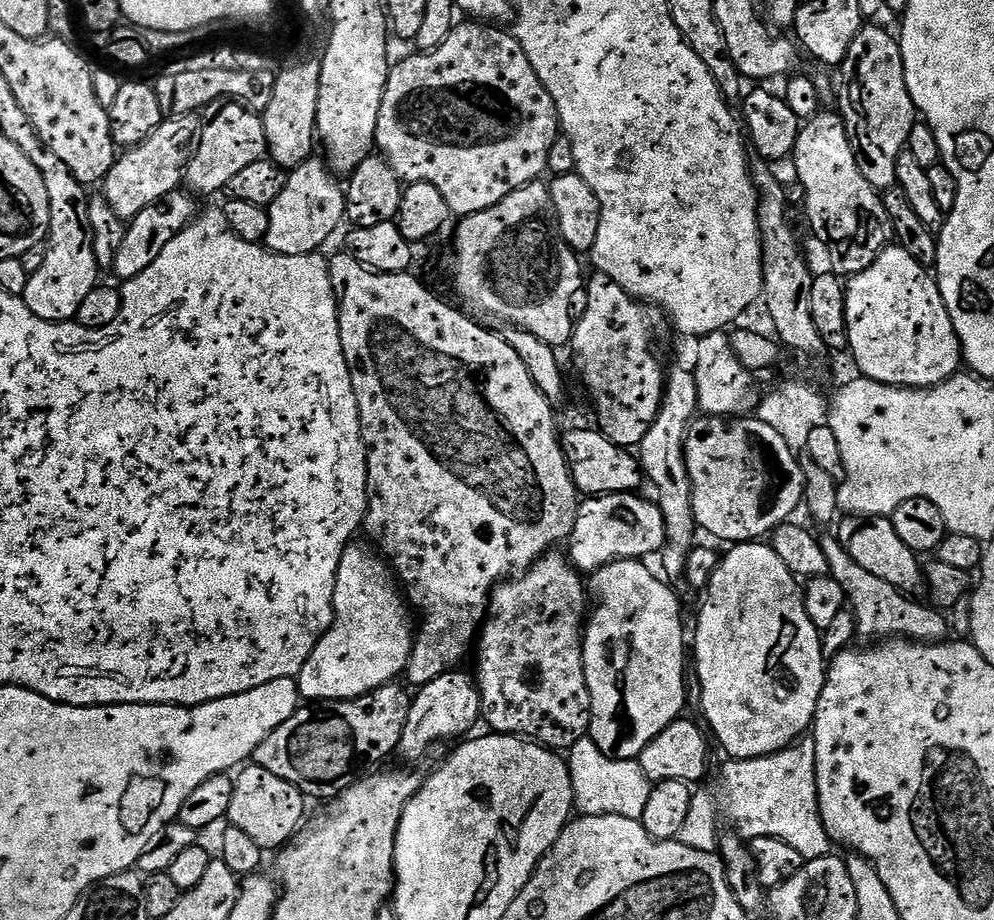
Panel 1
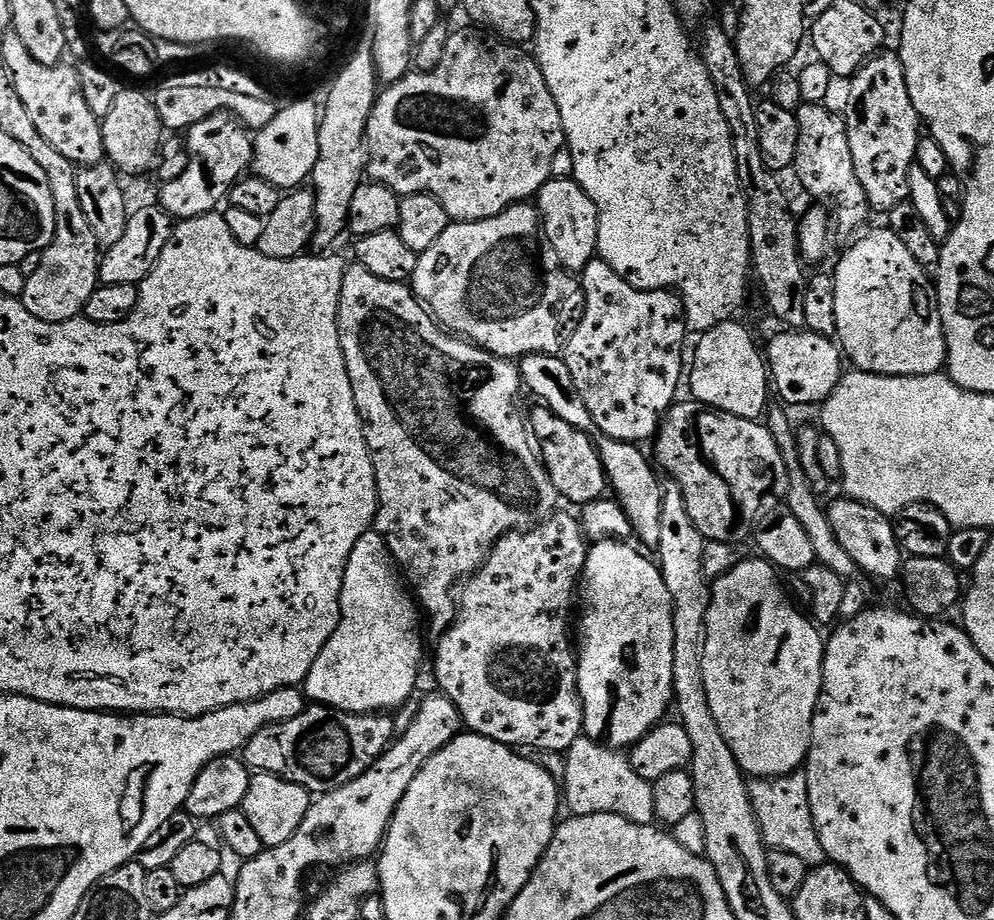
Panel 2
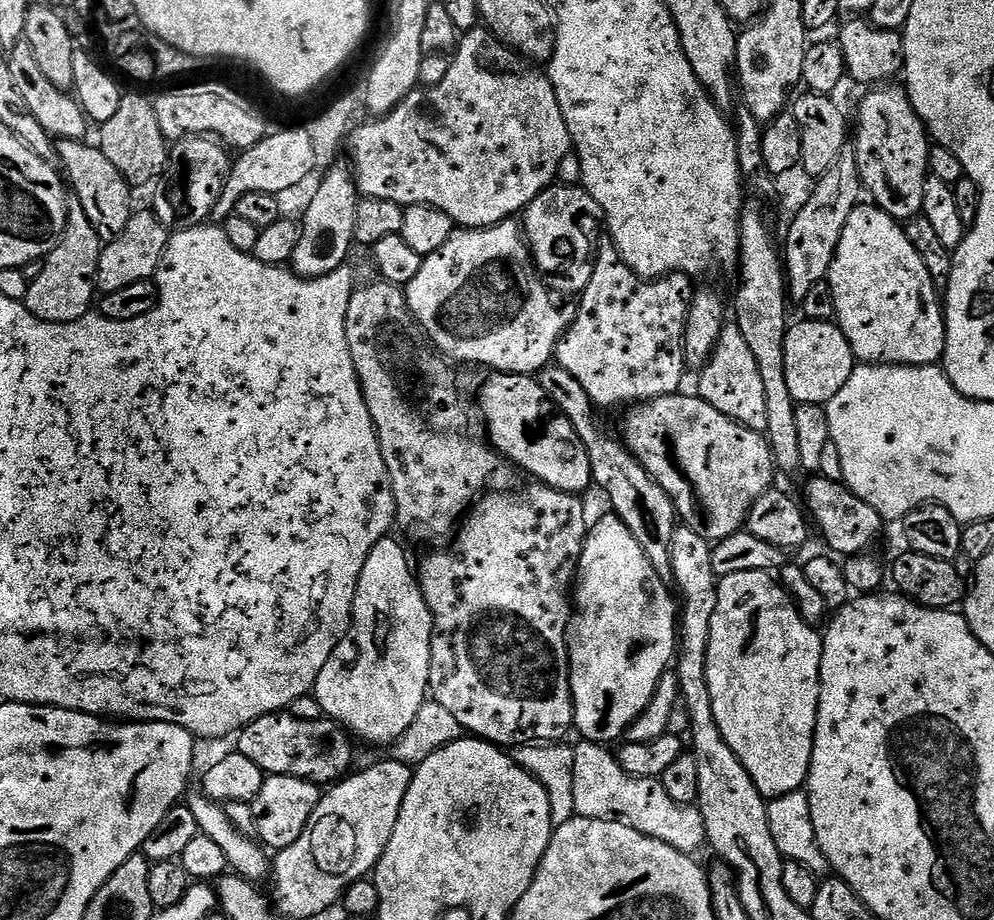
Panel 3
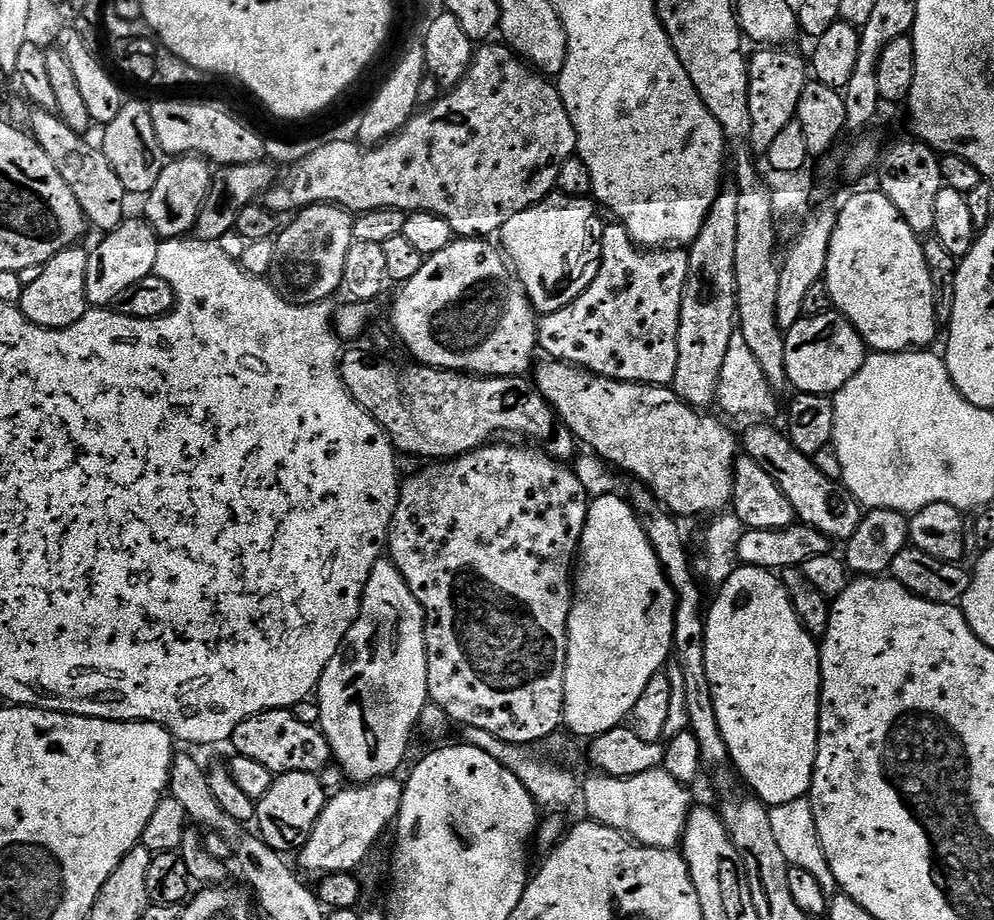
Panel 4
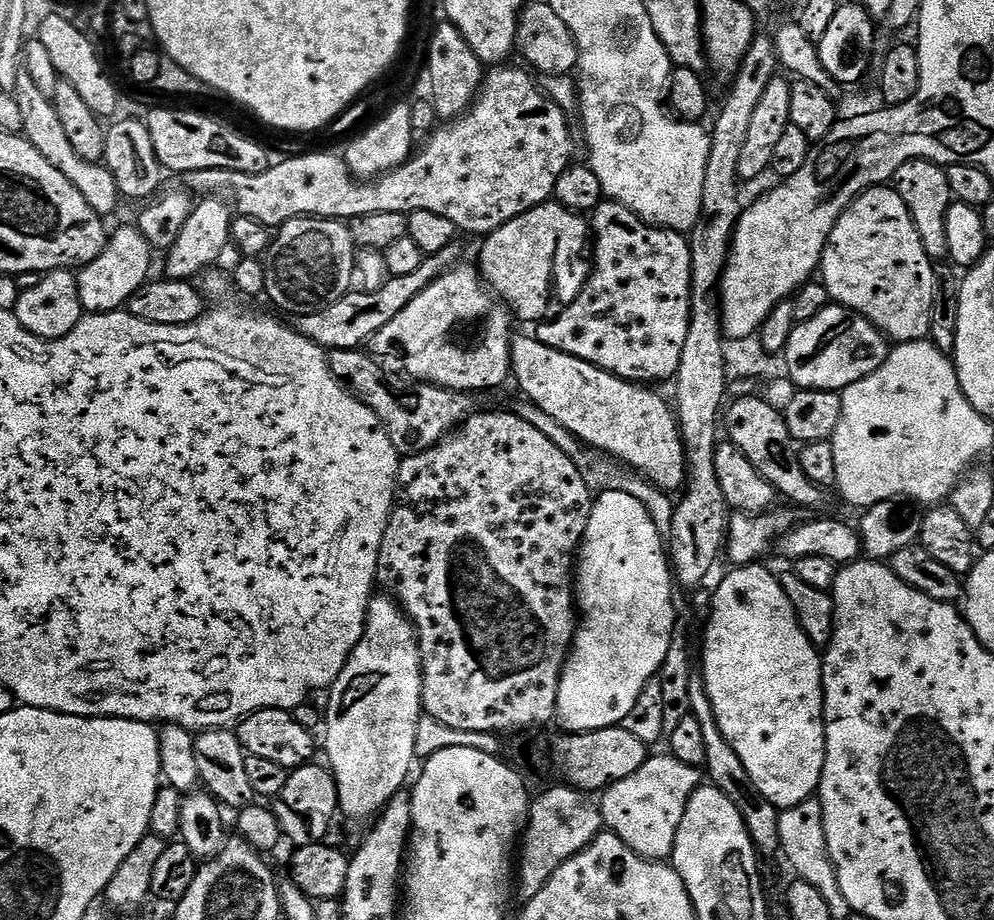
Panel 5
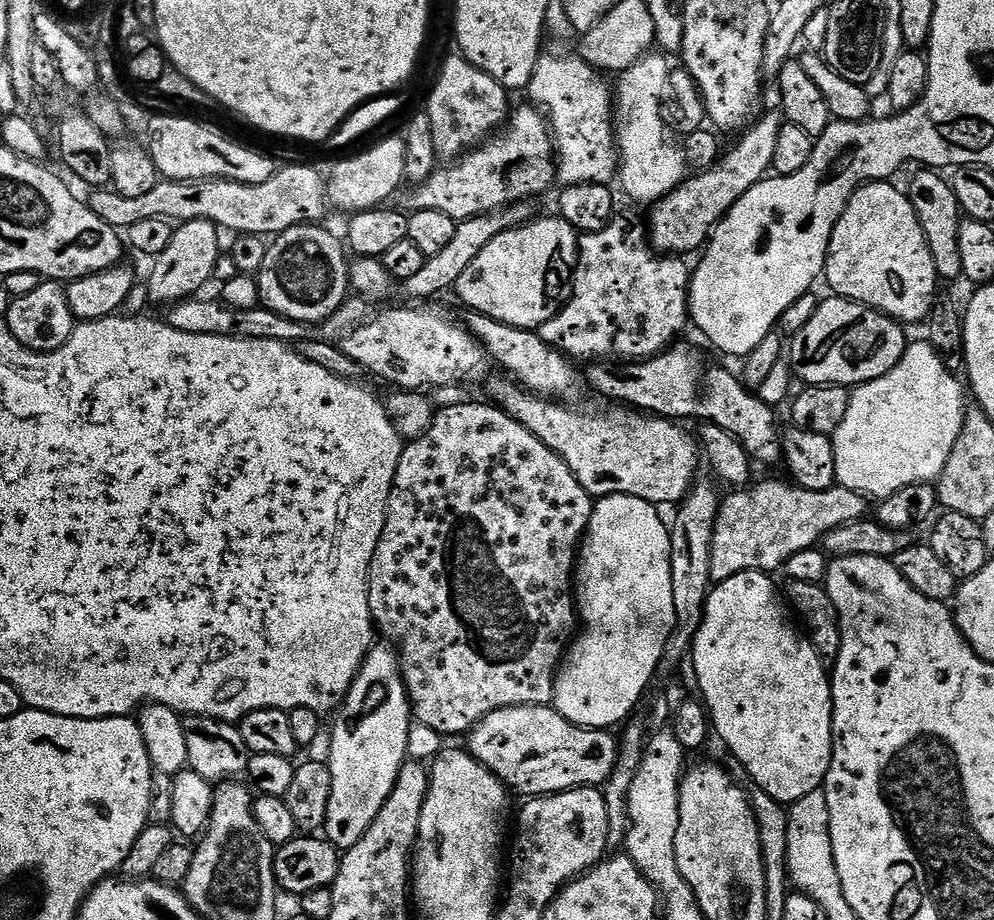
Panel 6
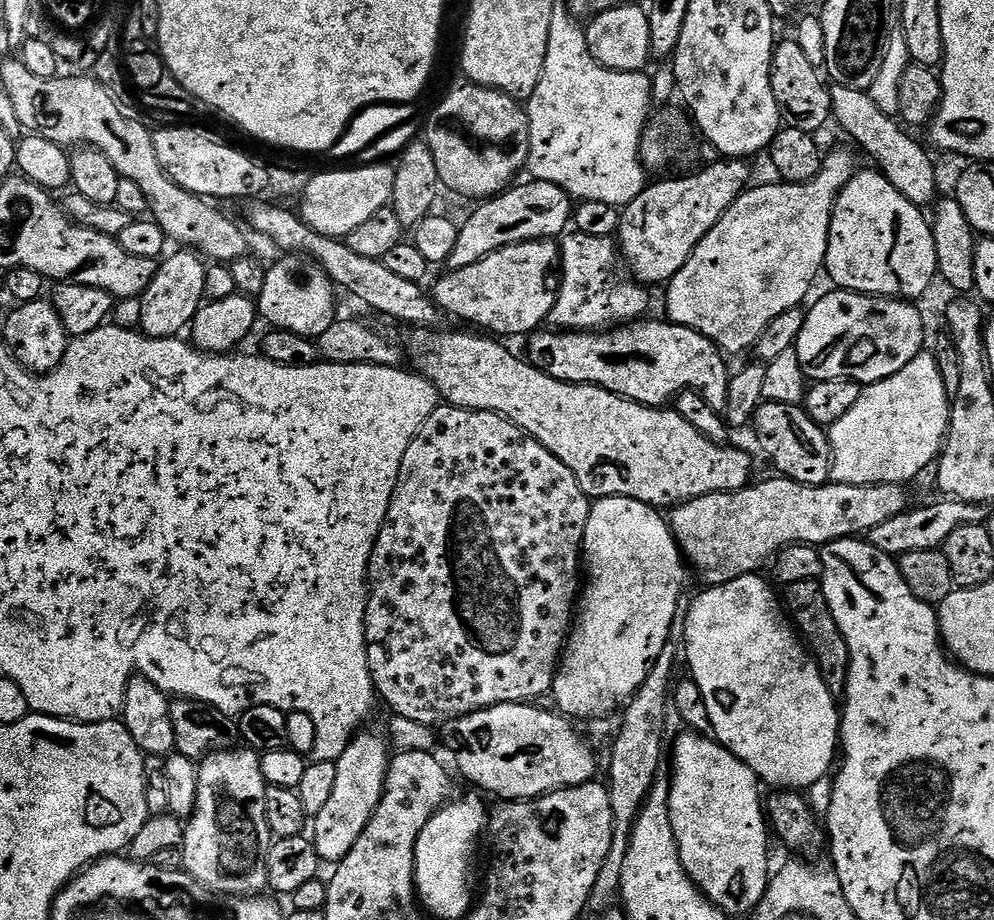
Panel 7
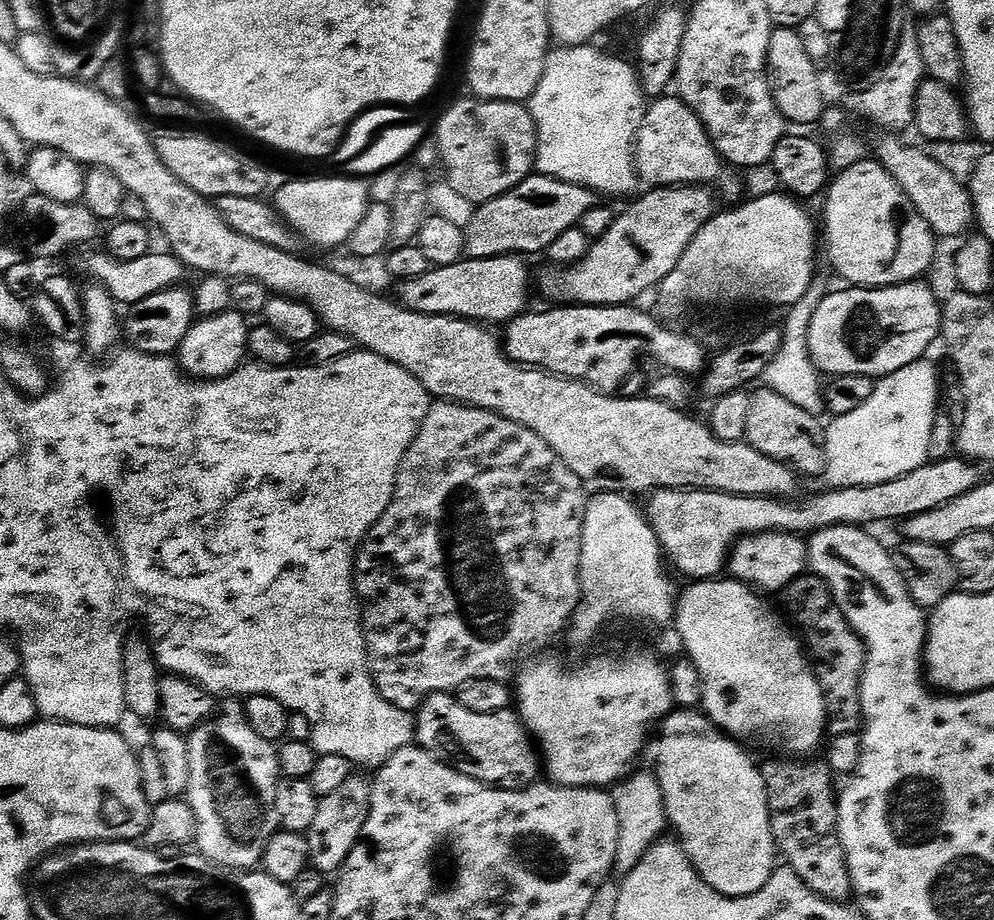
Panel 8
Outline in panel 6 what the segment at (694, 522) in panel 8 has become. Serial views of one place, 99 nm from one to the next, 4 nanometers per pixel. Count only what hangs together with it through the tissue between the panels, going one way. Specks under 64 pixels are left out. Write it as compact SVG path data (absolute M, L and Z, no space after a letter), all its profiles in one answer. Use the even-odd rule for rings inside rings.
M764 480L761 484L753 483L747 490L729 491L729 496L723 497L712 531L713 581L734 578L734 574L743 572L776 574L794 554L817 547L830 530L865 519L869 501L854 490L833 486L819 492L787 483Z

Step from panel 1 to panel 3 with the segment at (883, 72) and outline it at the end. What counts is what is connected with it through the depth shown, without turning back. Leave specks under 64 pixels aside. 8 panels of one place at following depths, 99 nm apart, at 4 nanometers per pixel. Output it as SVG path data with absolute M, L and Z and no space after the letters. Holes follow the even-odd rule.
M876 86L860 100L860 125L854 128L854 143L856 145L856 161L860 171L860 183L863 191L870 195L871 203L890 214L896 220L907 222L922 213L922 198L926 190L926 182L930 175L928 171L928 154L930 137L928 129L914 110L907 91L903 87Z

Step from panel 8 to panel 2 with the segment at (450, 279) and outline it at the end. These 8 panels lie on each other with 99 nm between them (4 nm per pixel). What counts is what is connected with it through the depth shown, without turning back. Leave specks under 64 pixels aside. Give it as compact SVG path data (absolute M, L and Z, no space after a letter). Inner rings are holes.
M575 179L548 180L534 197L534 203L540 209L542 232L550 243L556 247L561 256L563 267L573 274L583 273L587 264L597 259L596 243L598 242L598 218L600 211L594 206L590 194L582 190Z

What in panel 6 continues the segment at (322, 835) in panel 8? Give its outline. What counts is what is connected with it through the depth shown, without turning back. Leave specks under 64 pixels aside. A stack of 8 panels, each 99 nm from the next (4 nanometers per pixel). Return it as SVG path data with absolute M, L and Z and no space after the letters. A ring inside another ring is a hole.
M373 646L369 648L367 656L364 658L364 664L360 671L357 672L354 682L350 686L350 690L345 694L344 699L335 713L336 721L332 724L332 745L328 748L328 757L326 763L330 774L332 775L332 789L330 790L330 806L326 810L326 822L324 823L322 832L329 844L333 844L337 850L347 850L358 843L366 834L366 830L374 822L374 818L378 818L378 810L382 810L382 806L386 802L386 798L390 798L390 794L394 790L394 782L398 778L398 774L402 770L402 766L409 759L408 754L408 735L414 723L412 715L412 705L408 702L408 691L404 689L404 677L400 670L400 658L397 649L392 646Z

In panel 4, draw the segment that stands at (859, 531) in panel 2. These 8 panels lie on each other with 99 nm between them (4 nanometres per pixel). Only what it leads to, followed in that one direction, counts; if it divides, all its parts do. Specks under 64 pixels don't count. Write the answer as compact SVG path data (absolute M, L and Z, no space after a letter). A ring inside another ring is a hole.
M768 422L753 423L748 426L742 436L743 455L754 458L774 482L778 482L778 490L786 494L790 506L794 506L797 521L801 524L809 524L814 530L828 537L833 542L847 542L855 531L858 530L862 517L861 504L852 497L843 483L826 478L813 457L802 454L791 444L787 435L780 432Z

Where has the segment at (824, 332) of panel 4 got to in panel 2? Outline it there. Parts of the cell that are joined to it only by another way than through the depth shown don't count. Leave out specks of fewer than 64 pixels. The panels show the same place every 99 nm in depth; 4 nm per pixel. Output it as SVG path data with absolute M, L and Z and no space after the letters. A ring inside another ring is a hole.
M780 330L766 348L766 363L770 373L771 383L784 395L785 405L811 404L823 405L828 396L840 385L840 377L845 371L845 361L842 359L842 349L835 339L820 336L807 330Z

